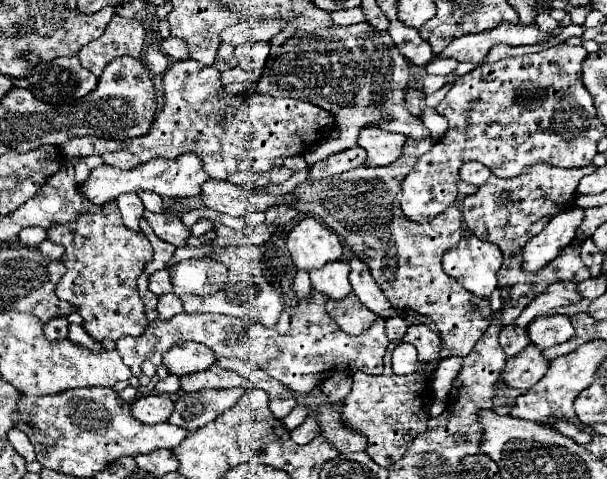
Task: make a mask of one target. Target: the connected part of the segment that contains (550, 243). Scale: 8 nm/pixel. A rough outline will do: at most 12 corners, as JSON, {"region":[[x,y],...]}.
{"region":[[583,209],[555,215],[523,247],[537,271],[575,239]]}

